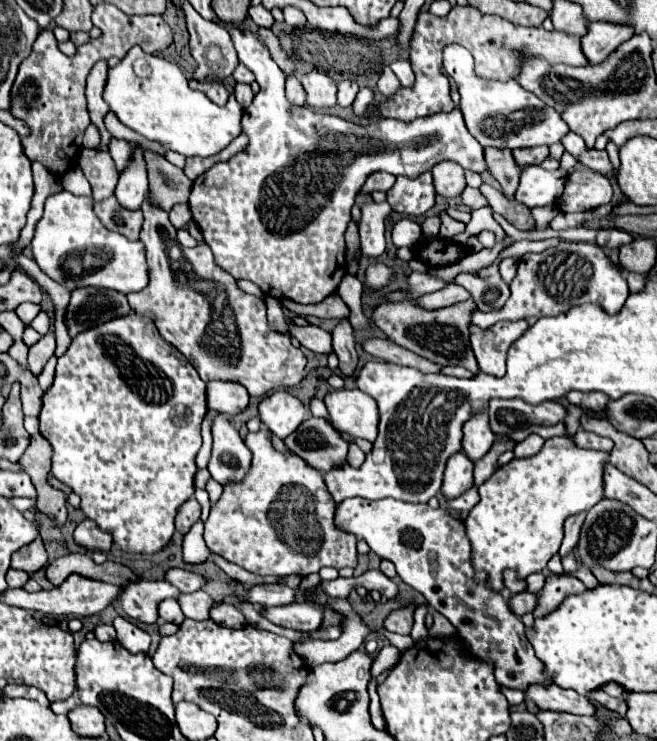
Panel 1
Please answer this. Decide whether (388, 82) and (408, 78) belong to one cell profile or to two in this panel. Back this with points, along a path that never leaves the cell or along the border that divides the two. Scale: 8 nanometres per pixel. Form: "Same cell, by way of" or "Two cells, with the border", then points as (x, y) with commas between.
Two cells, with the border (391, 66), (393, 73), (395, 73), (397, 79), (399, 79), (402, 86)

